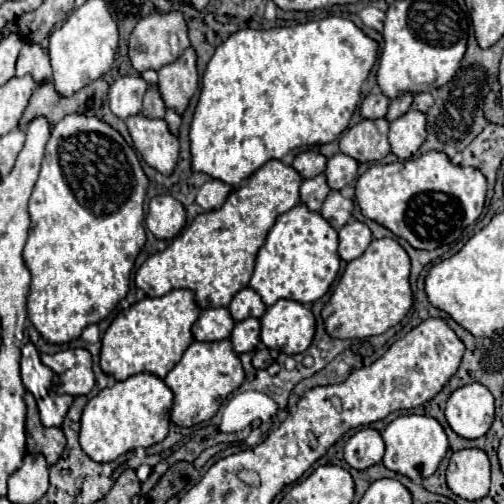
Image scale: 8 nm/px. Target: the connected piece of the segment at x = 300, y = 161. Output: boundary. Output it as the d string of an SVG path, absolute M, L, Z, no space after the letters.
M301 152L301 154L297 154L295 156L295 160L293 160L293 168L301 174L301 178L315 178L315 176L319 176L323 170L325 170L325 162L327 162L327 158L325 156L321 156L319 152Z

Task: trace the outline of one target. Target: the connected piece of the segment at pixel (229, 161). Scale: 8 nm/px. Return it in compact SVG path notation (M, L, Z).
M329 16L323 20L315 20L315 22L307 22L307 24L299 24L299 26L287 26L287 28L271 28L271 30L239 30L235 34L231 34L221 46L217 46L213 58L207 64L207 70L203 74L203 86L201 86L201 94L199 94L199 102L195 106L195 114L193 114L193 122L191 122L191 130L189 130L189 140L191 140L191 168L195 172L203 172L209 174L215 180L221 180L233 188L237 188L245 178L249 178L257 168L261 168L265 162L269 160L281 160L285 154L297 150L297 148L313 148L313 146L321 146L327 144L331 140L335 140L347 126L351 120L351 114L355 112L359 100L361 100L361 86L367 80L373 64L377 60L377 42L367 38L351 20L345 18L337 18L337 16Z

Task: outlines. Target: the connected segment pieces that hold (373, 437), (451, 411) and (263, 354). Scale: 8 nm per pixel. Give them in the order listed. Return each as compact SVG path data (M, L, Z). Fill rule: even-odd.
M365 428L349 438L345 444L345 462L355 470L365 470L377 462L381 462L385 454L385 444L377 430Z
M483 384L461 386L449 396L445 418L461 438L481 438L493 424L495 400Z
M261 348L261 350L255 350L251 362L255 368L267 368L273 362L273 358L271 358L271 352L267 348Z

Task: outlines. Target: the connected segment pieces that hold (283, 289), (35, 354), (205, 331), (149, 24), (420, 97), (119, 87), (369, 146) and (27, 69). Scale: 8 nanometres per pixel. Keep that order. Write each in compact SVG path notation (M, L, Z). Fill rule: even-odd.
M297 204L289 212L281 214L267 234L255 262L255 272L249 286L261 296L265 306L277 300L295 300L299 304L313 304L327 294L341 266L337 256L337 232L319 212L309 212L303 204Z
M33 342L23 346L23 358L21 358L21 378L25 388L35 396L43 398L49 394L53 372L41 362L39 350L35 348Z
M207 308L193 324L191 332L193 332L193 338L199 342L213 342L213 340L229 338L233 326L235 322L227 308Z
M155 10L151 12L151 16L145 16L143 20L139 20L135 30L131 32L129 58L137 72L145 72L149 68L159 70L161 66L175 62L187 46L189 46L189 36L187 36L187 22L183 18L183 12L171 10L167 14L161 14Z
M421 92L421 94L415 94L411 108L419 110L419 112L427 112L431 104L433 104L433 96L429 92Z
M127 74L117 78L109 88L111 112L123 120L127 116L141 112L145 90L147 90L147 82L141 76Z
M385 118L361 120L341 136L339 142L341 152L355 158L359 164L381 160L391 152L387 142L387 132L389 132L389 122Z
M25 42L19 52L17 76L25 76L25 74L31 74L37 82L51 80L51 64L47 50L35 42Z

